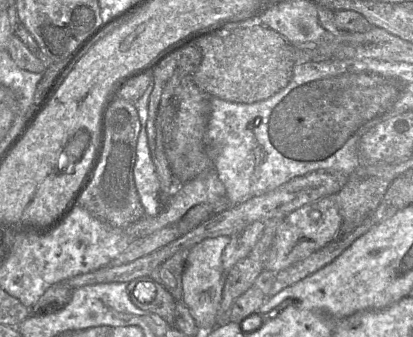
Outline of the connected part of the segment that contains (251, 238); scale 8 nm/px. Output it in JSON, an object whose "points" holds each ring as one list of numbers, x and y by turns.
{"points":[[256,221,229,237,229,243,222,256,222,267,225,275,237,262,250,253,258,242,263,229,264,221]]}

